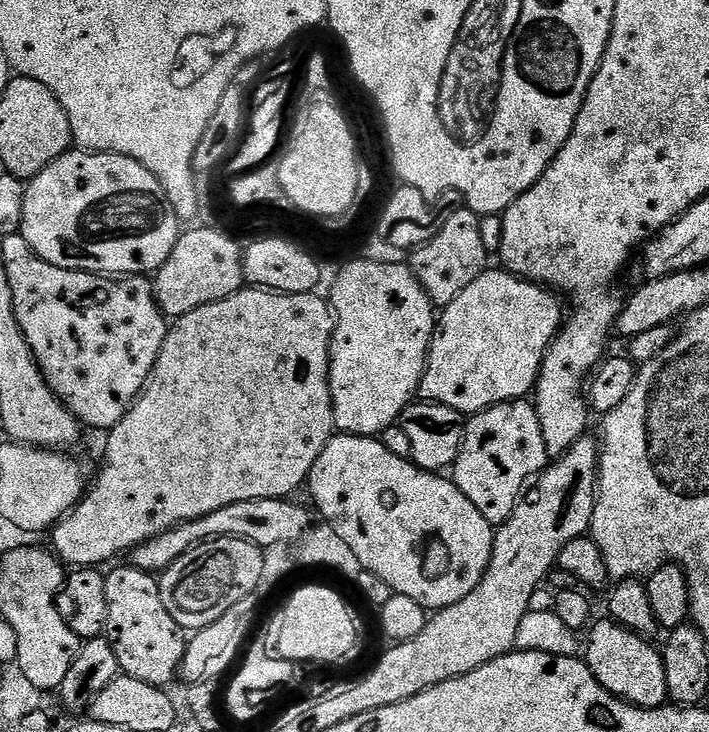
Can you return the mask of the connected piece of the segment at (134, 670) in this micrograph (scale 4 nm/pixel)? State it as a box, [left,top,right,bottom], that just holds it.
[105,566,185,688]

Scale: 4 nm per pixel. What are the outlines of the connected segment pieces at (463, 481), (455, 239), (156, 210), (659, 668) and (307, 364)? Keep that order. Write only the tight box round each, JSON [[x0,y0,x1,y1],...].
[[454,399,549,526],[410,206,490,306],[19,150,181,278],[583,618,669,708],[51,286,336,569]]

